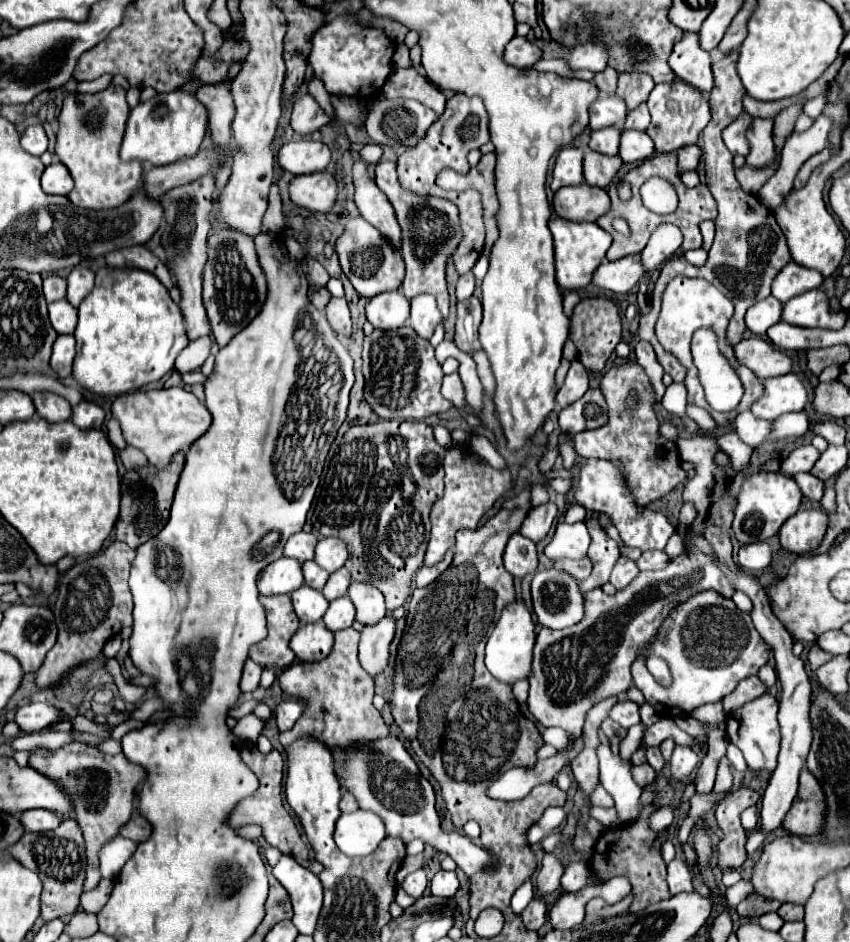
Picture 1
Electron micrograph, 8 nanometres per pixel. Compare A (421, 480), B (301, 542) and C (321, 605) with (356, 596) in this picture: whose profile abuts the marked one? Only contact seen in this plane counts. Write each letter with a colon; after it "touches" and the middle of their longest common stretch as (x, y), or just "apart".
A: touches (375, 588)
B: apart
C: apart

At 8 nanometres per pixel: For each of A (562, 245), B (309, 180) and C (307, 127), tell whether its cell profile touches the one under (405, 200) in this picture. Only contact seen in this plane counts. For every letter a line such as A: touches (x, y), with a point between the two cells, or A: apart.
A: apart
B: apart
C: apart

